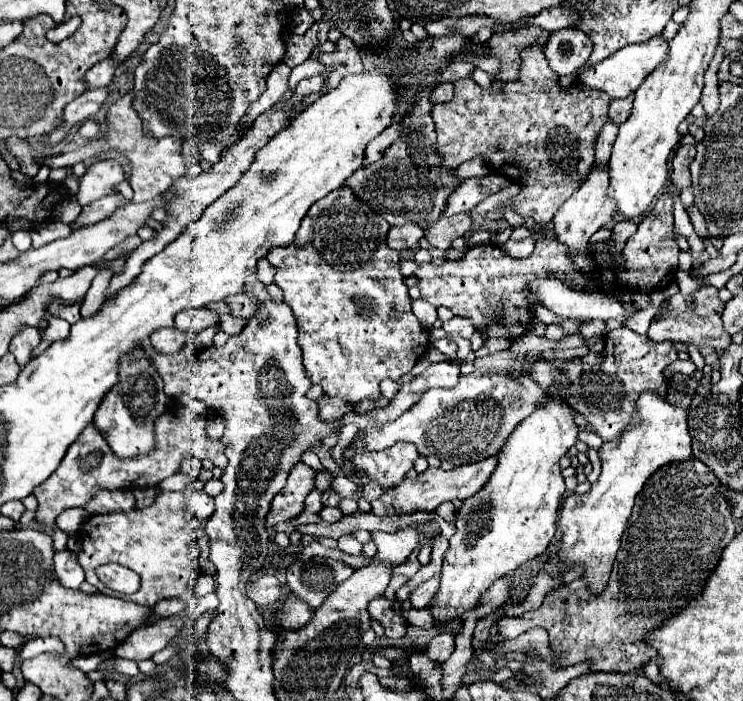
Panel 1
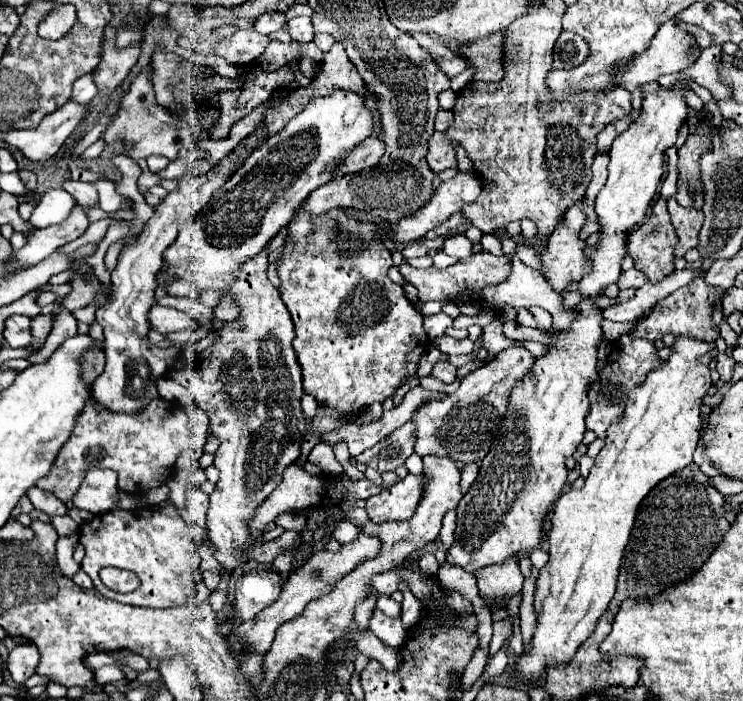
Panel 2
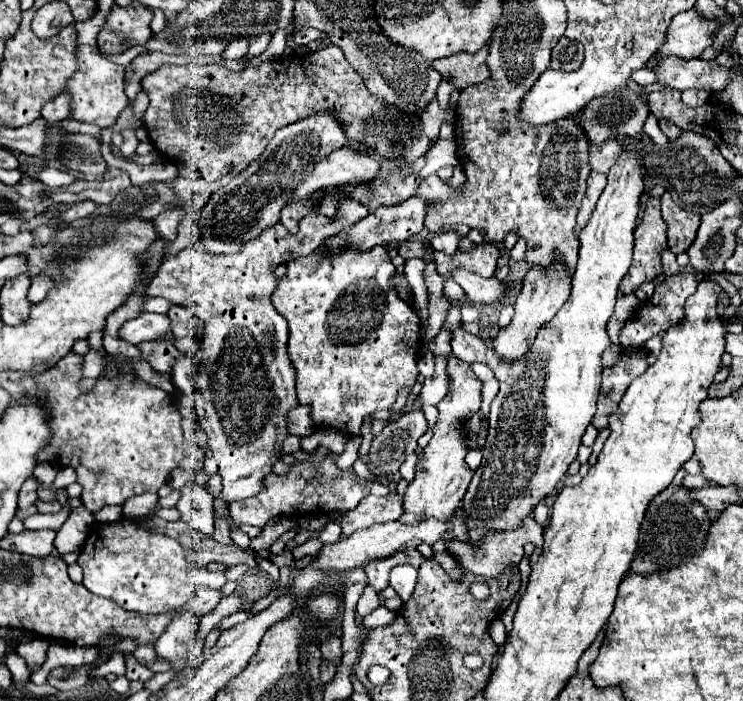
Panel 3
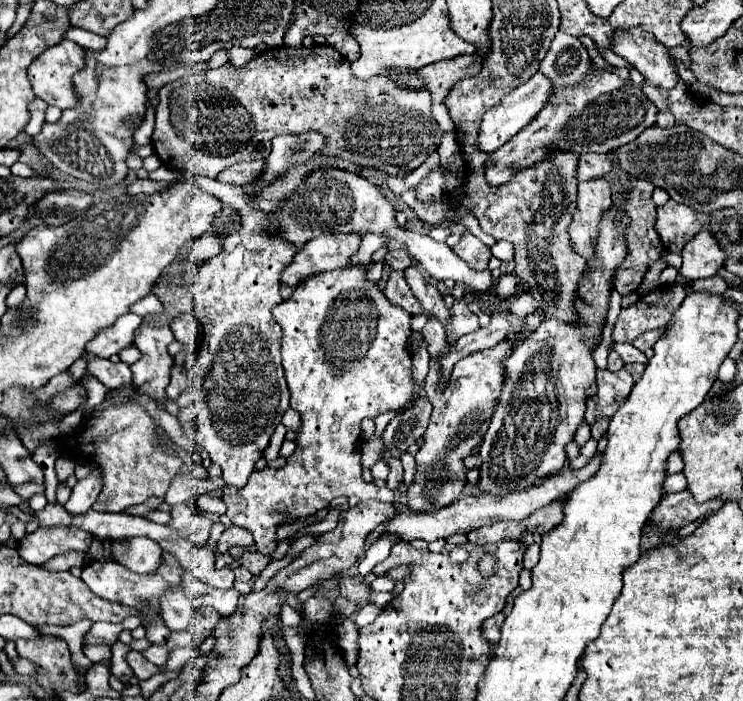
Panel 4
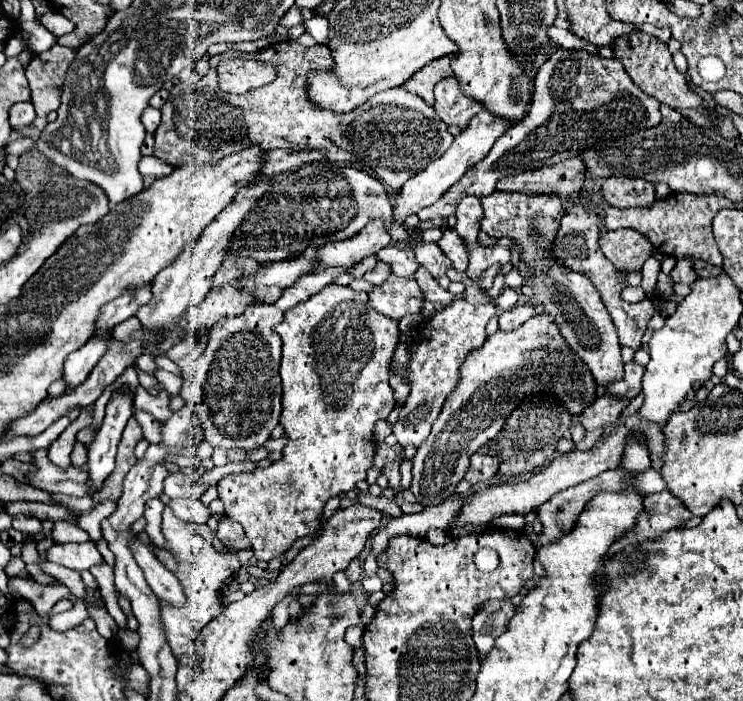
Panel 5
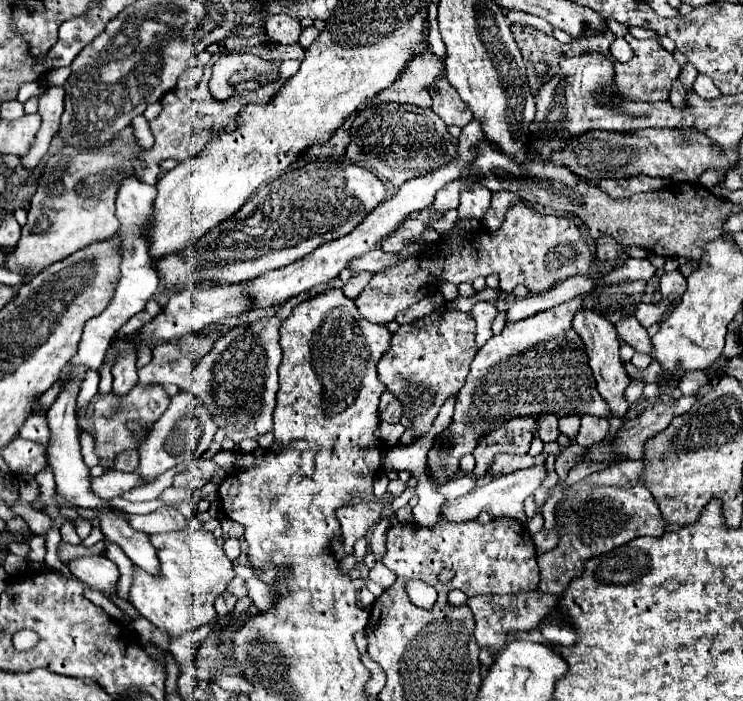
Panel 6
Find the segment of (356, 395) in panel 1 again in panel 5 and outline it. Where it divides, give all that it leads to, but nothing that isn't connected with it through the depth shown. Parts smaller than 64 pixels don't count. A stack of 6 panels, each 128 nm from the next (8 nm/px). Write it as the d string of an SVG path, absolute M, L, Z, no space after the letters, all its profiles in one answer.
M328 284L326 288L322 288L318 294L310 296L306 302L300 302L298 306L294 306L292 310L288 310L284 314L284 322L278 324L274 328L274 332L282 338L282 364L280 364L280 378L282 378L282 414L280 414L280 426L284 428L284 434L288 438L286 446L282 448L282 458L272 462L268 468L258 468L254 472L246 472L246 474L236 474L236 476L226 476L218 482L218 494L220 500L226 506L226 516L240 522L244 528L244 534L252 540L252 548L254 548L254 556L258 560L266 560L270 562L272 558L278 558L280 554L284 554L298 538L304 536L316 536L316 532L322 528L322 518L324 518L324 506L332 496L340 496L344 490L354 490L356 482L366 480L366 474L372 466L372 458L376 452L376 444L374 444L374 424L378 420L384 420L392 408L394 408L394 394L392 388L388 384L388 364L392 362L392 354L400 342L400 332L398 332L398 322L390 320L378 312L372 310L372 306L368 304L368 294L366 292L354 292L348 286L336 286L336 284Z

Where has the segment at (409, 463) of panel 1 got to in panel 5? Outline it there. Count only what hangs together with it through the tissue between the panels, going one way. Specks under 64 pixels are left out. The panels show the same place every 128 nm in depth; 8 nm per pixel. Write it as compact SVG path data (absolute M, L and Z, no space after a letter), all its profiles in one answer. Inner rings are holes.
M450 268L448 276L452 282L464 282L465 297L469 302L456 300L454 304L438 312L434 318L424 320L418 326L418 340L414 340L408 348L410 364L406 370L406 380L410 384L410 394L400 412L400 420L392 428L394 436L402 446L418 448L424 442L424 438L428 438L430 428L444 406L446 396L456 388L460 380L460 364L464 362L464 356L468 356L468 352L484 344L486 322L498 312L496 302L489 300L489 297L472 282L472 278L466 272ZM470 302L486 304L470 304Z

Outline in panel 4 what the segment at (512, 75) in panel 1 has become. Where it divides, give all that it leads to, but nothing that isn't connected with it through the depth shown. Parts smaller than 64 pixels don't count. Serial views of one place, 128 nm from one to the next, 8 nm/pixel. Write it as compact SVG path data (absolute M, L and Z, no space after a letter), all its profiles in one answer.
M456 56L452 60L440 60L436 64L428 64L428 68L420 68L418 76L424 84L424 88L432 94L434 102L442 102L452 84L456 84L462 78L474 76L480 72L480 56Z

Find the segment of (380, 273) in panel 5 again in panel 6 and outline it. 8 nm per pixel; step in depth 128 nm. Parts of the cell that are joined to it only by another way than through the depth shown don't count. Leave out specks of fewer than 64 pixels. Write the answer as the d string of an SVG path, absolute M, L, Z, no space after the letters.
M360 272L360 274L356 274L356 276L352 276L346 284L344 284L344 294L348 296L348 298L356 298L358 296L358 292L360 290L364 290L364 286L368 284L368 280L370 280L370 276L372 276L372 272Z

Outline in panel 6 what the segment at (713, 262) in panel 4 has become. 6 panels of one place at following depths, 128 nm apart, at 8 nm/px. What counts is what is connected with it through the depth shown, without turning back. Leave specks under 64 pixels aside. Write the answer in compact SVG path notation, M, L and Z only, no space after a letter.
M678 270L668 272L660 278L660 294L662 294L662 298L670 300L670 306L678 304L684 290L686 290L686 278Z

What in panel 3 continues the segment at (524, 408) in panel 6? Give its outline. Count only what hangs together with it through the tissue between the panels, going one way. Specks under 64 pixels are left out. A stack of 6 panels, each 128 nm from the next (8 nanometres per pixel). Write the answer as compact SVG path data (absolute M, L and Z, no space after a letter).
M458 305L448 311L445 323L438 334L430 344L428 350L434 356L447 357L447 372L450 374L450 388L447 396L437 404L439 412L438 420L433 428L433 437L422 450L418 464L416 464L416 478L408 484L406 494L404 494L404 514L400 518L402 524L418 524L426 516L432 516L436 520L448 520L458 504L462 502L466 488L472 480L472 470L464 462L464 456L468 454L468 432L464 424L468 422L468 416L472 412L478 412L482 401L482 382L476 378L472 372L470 364L458 360L452 354L450 332L461 326L461 312Z

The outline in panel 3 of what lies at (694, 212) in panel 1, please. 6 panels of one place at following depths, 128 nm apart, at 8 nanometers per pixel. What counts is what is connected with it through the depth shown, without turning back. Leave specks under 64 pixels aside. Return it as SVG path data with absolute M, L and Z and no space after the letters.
M666 192L666 198L662 202L662 218L668 224L668 248L674 254L686 252L686 248L694 242L698 226L700 226L700 216L694 212L686 212L678 208L672 198Z

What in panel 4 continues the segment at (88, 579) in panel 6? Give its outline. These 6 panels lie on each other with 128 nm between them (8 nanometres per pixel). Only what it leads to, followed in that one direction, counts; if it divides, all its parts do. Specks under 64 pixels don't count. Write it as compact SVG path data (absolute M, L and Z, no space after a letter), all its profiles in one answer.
M38 528L20 540L18 554L30 564L44 564L46 560L64 552L86 552L92 534L76 528Z

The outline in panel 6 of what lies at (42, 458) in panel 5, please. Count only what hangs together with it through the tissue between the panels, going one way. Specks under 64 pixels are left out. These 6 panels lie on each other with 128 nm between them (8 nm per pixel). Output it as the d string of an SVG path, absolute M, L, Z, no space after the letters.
M104 472L100 478L92 478L92 490L96 496L110 500L114 496L122 496L124 492L142 486L144 480L136 474L126 474L126 472Z

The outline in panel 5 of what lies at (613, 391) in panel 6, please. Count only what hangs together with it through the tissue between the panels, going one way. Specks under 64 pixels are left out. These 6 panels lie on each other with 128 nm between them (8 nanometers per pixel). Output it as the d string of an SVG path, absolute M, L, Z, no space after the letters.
M494 192L482 198L484 218L482 230L499 239L500 236L512 236L524 248L524 262L536 270L534 282L528 284L530 298L542 306L548 314L554 316L562 336L570 348L582 356L588 370L600 386L608 386L624 378L624 364L620 358L618 334L612 318L608 316L606 306L600 300L594 284L582 274L574 274L552 258L550 242L556 236L556 226L562 218L562 200L558 196L524 196L518 192Z

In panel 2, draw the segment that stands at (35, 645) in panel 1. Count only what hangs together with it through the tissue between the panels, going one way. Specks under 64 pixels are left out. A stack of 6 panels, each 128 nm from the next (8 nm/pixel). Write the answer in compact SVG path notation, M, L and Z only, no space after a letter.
M34 644L14 646L6 664L8 672L12 674L12 680L16 684L24 684L36 672L36 646Z

